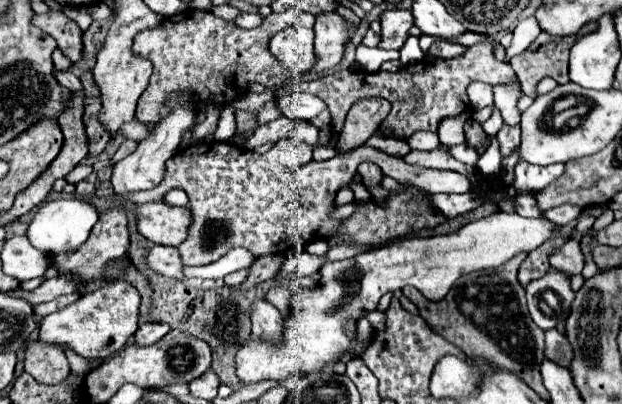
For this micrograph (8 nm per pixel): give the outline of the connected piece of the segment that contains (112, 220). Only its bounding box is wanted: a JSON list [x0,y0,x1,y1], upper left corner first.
[52,208,128,290]

